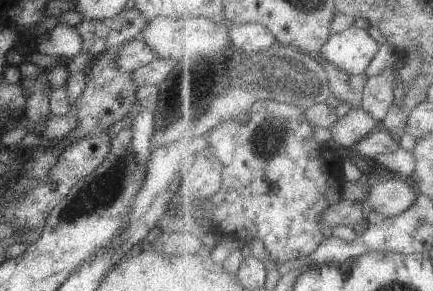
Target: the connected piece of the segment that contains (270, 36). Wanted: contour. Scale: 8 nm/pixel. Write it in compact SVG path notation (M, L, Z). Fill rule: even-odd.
M258 22L249 24L233 23L231 39L233 47L244 49L248 53L270 49L279 41L276 34L268 26Z

